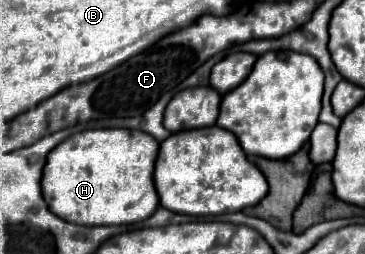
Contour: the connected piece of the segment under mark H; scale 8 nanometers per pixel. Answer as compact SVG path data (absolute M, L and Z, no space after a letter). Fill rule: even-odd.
M126 128L84 130L58 144L44 166L42 194L48 208L82 226L138 224L150 218L160 200L152 172L160 144L146 132Z

